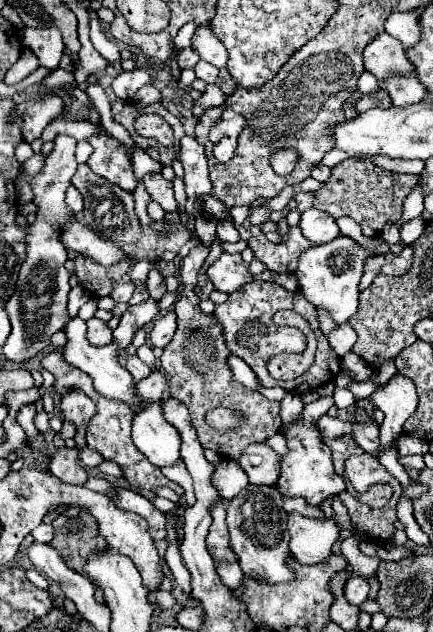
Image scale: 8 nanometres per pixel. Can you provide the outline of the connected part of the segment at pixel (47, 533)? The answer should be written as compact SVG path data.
M41 523L37 529L33 529L33 537L35 537L35 541L37 543L49 543L51 539L53 539L53 525L45 525L45 523Z

